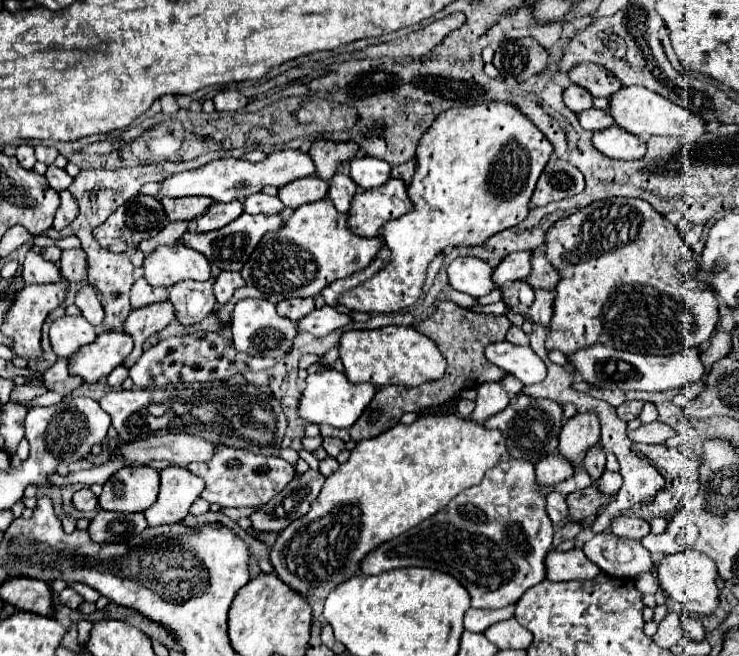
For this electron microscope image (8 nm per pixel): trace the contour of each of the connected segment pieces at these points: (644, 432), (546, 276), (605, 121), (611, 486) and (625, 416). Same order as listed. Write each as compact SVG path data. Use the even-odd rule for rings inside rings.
M653 421L653 423L641 425L635 431L629 431L627 435L635 443L665 443L669 437L675 435L675 431L661 421Z
M539 253L531 259L531 267L533 267L533 271L527 277L527 283L533 289L547 289L547 291L551 289L553 291L557 287L559 273L553 269L553 265L549 263L549 259L543 253Z
M591 107L589 111L581 111L577 113L577 119L581 123L583 129L589 129L589 131L601 131L603 127L609 127L613 123L613 117L609 115L609 111L605 109L595 109Z
M605 471L605 473L597 479L599 491L601 491L603 495L611 495L611 497L621 489L621 483L623 483L621 475L619 475L619 473L611 473L611 471Z
M625 401L623 405L617 407L617 415L623 419L623 421L633 421L639 417L643 409L643 401Z

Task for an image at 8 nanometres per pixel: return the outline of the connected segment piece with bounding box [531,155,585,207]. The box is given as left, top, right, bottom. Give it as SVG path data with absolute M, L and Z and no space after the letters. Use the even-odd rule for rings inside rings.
M553 155L537 181L531 203L539 207L551 201L561 201L565 197L581 193L583 187L585 187L585 181L583 181L581 171L573 167L571 163L561 161Z

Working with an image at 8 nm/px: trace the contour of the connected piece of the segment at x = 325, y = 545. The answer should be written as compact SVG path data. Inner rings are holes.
M421 415L411 425L399 423L399 425L391 427L389 431L385 431L385 433L373 437L373 439L363 439L363 441L359 441L355 445L355 449L351 451L351 457L343 465L339 465L339 469L333 475L329 475L325 479L325 485L323 485L317 501L313 501L313 507L301 519L295 519L289 527L285 527L279 533L275 545L271 547L269 561L271 561L277 577L281 581L285 581L293 591L305 595L307 599L325 599L331 589L335 589L343 581L359 575L359 571L361 571L361 559L365 555L369 555L369 551L375 551L379 547L379 543L387 543L389 539L395 539L397 535L405 533L407 529L411 529L411 527L419 525L421 521L429 519L431 515L435 515L437 511L441 511L455 495L459 495L461 491L465 491L465 489L469 489L473 485L479 485L481 479L483 479L483 473L487 469L495 467L499 461L505 461L505 459L507 459L507 449L505 449L505 439L503 439L501 431L497 431L497 429L485 429L481 423L475 423L475 421L469 421L469 419L459 419L457 415Z

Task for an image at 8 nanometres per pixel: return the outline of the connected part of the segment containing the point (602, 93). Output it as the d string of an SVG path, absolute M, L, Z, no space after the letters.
M579 63L569 69L569 79L581 87L585 87L593 97L611 97L619 91L621 81L615 75L609 75L605 67L595 63Z

